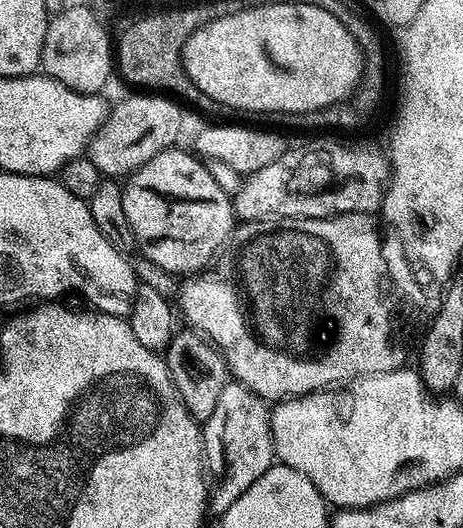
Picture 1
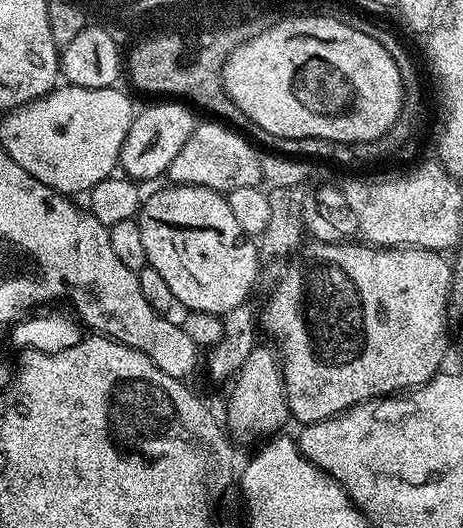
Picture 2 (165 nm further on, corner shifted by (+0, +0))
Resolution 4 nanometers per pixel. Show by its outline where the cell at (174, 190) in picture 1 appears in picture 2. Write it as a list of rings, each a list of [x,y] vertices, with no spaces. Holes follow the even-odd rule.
[[[173,184],[160,188],[153,196],[145,195],[138,219],[142,230],[142,247],[146,250],[147,267],[158,270],[170,285],[173,301],[192,312],[205,312],[224,318],[228,313],[245,307],[246,299],[256,284],[260,272],[257,241],[238,226],[228,205],[225,193],[216,192],[201,184]]]

